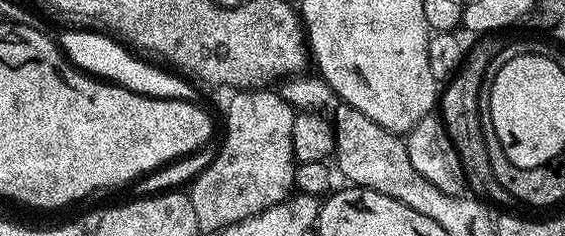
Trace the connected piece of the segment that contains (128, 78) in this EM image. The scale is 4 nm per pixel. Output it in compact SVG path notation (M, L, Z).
M91 28L85 29L89 30L67 30L61 38L59 37L62 53L77 69L84 71L90 77L123 86L137 95L145 95L148 98L179 99L181 101L196 101L198 99L197 92L187 82L188 79L168 69L165 71L131 54L124 43L108 33Z

